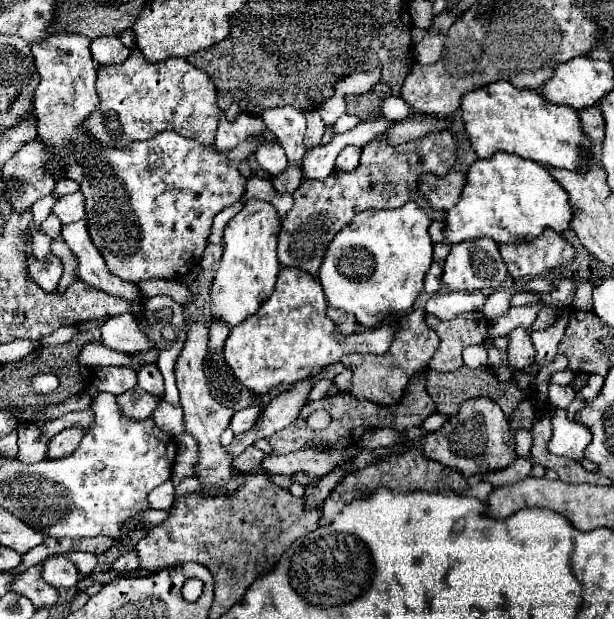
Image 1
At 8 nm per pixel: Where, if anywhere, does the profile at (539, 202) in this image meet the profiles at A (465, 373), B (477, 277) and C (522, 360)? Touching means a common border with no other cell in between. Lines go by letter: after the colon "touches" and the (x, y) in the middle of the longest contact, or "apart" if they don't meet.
A: apart
B: touches (477, 238)
C: apart

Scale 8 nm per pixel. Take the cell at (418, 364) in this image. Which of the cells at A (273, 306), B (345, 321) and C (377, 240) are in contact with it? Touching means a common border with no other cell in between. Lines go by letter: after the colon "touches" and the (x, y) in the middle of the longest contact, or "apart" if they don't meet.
A: touches (373, 352)
B: apart
C: touches (404, 312)

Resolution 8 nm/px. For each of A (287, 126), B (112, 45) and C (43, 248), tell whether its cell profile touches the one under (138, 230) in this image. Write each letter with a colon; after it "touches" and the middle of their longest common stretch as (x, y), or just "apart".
A: touches (274, 134)
B: touches (91, 54)
C: apart

